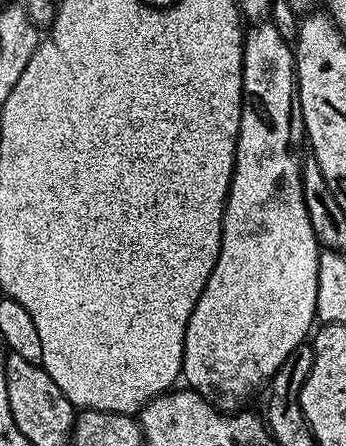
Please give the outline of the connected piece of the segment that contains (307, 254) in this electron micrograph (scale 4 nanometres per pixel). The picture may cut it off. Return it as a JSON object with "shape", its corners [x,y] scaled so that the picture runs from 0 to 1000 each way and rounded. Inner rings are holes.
{"shape":[[[757,45],[708,65],[699,101],[699,265],[682,363],[653,446],[624,596],[543,713],[526,843],[616,915],[668,928],[708,917],[743,870],[766,872],[809,821],[899,751],[913,726],[925,549],[879,462],[873,240],[847,105],[792,54]]]}

